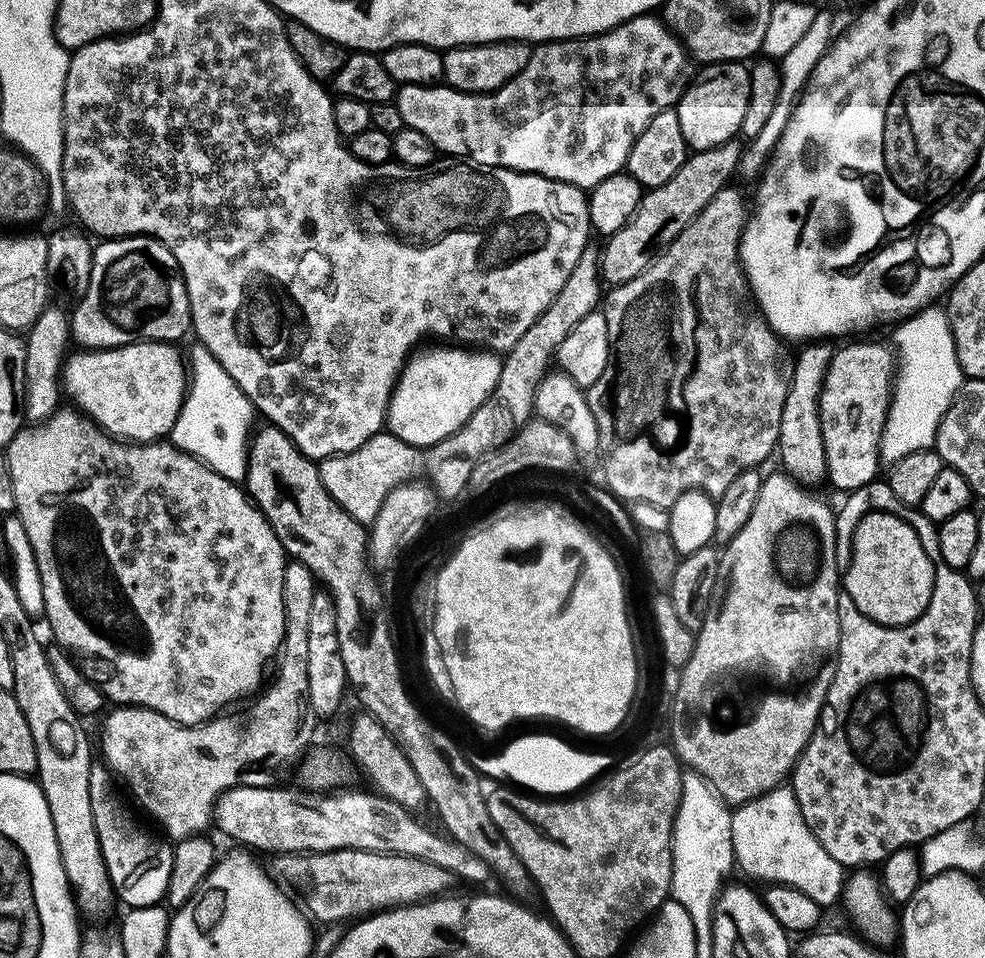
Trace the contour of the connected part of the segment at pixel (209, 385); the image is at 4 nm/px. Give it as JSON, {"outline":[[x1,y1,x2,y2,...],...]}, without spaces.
{"outline":[[203,346,190,352,190,387,184,397,184,408,174,426,170,440,186,454,209,464,222,478,237,482,248,478,248,449,254,436,252,423,258,413,248,395,222,370,222,366]]}

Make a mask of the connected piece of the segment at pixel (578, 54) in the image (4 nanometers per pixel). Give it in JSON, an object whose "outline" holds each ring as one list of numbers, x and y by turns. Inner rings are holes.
{"outline":[[649,14,626,22,604,36,587,40,562,40,541,44,530,58,530,66,514,82,488,96,475,96,447,86,403,86,394,103,402,110,405,128,426,134,437,153,471,162,481,168,509,168,557,180,575,188,591,190,606,178,621,175,636,140,658,114,675,109,690,83,690,57,684,44,663,19]]}

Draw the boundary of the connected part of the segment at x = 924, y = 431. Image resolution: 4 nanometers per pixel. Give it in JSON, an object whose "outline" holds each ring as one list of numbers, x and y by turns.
{"outline":[[939,307,925,308,895,329,894,348,898,353,898,371,892,393,892,409,888,412,880,447,880,459,888,466,910,458,910,454,915,452,935,449,942,418,946,418,950,406,966,383,964,371,958,362,952,324,947,311]]}

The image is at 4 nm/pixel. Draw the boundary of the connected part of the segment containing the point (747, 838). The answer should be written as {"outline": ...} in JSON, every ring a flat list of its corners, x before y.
{"outline":[[781,786,768,792,760,799,741,805,733,815,735,863,746,875,772,886,796,889,826,910,841,901,846,870,822,849,806,825,790,788]]}

